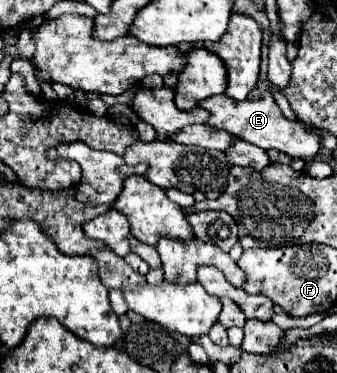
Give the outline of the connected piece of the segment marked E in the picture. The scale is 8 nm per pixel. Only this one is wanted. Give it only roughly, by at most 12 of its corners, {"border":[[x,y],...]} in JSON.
{"border":[[271,90],[199,106],[209,124],[263,150],[315,160],[321,136],[287,120]]}

